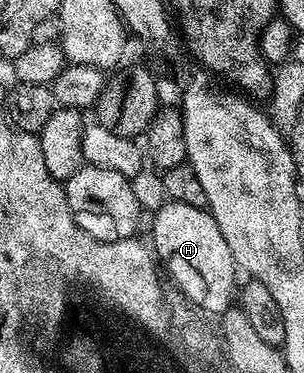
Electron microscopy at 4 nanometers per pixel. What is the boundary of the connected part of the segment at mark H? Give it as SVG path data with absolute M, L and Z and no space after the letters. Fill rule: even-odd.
M166 201L152 215L152 249L160 265L173 277L173 282L185 294L201 294L201 306L220 316L235 302L235 287L238 285L239 271L233 261L231 248L219 232L219 224L208 209L191 208L191 204ZM237 282L237 283L236 283ZM233 285L234 290L233 290Z

